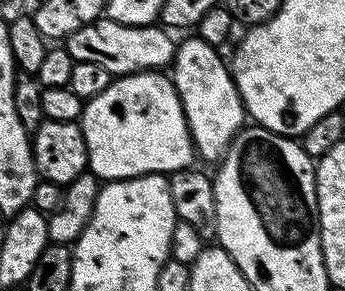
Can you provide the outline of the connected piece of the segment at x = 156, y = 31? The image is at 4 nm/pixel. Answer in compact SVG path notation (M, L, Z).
M96 18L88 25L81 26L65 40L65 47L80 65L92 64L112 72L112 77L132 76L134 72L163 70L175 58L176 41L171 41L172 33L162 26L121 26L106 18Z

